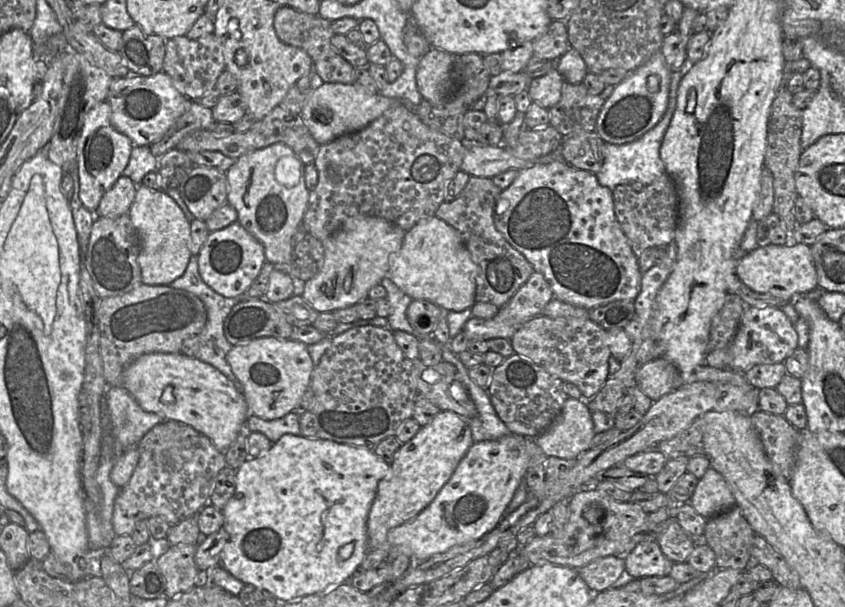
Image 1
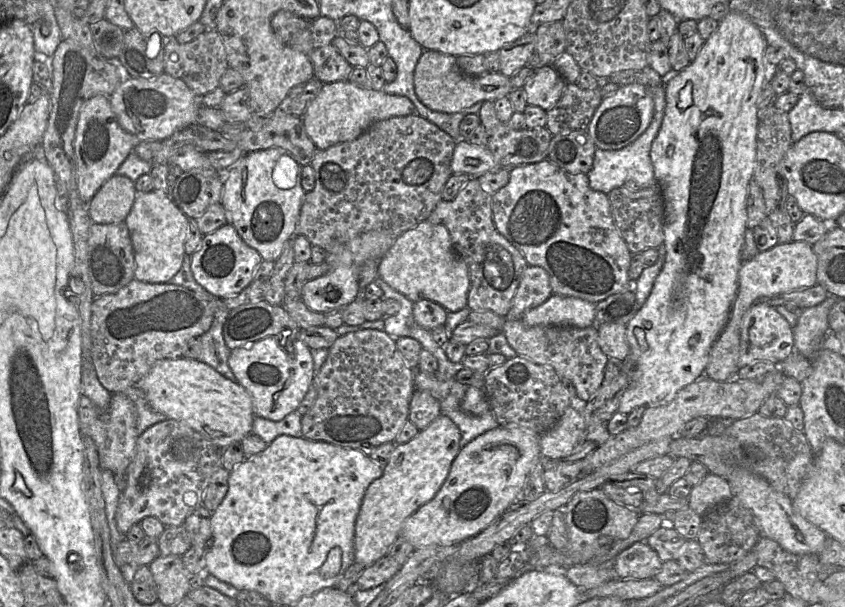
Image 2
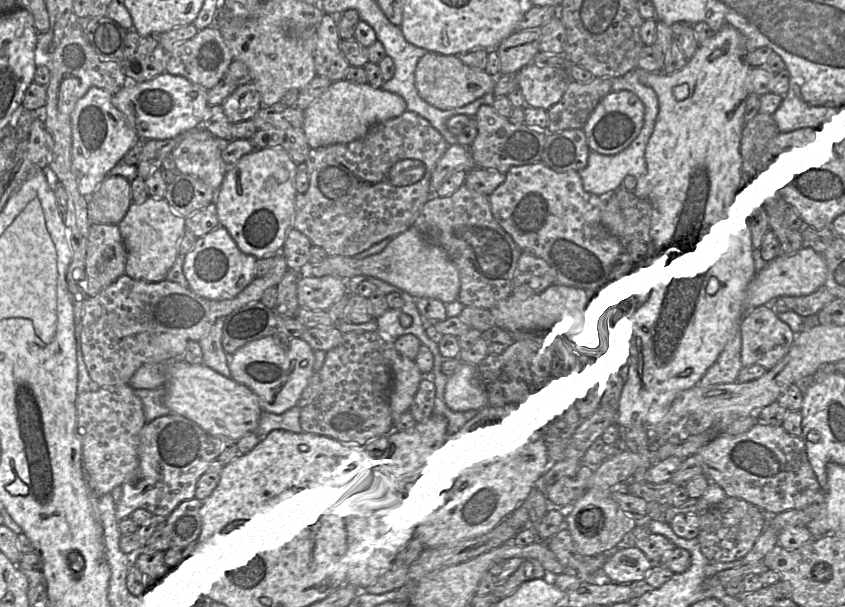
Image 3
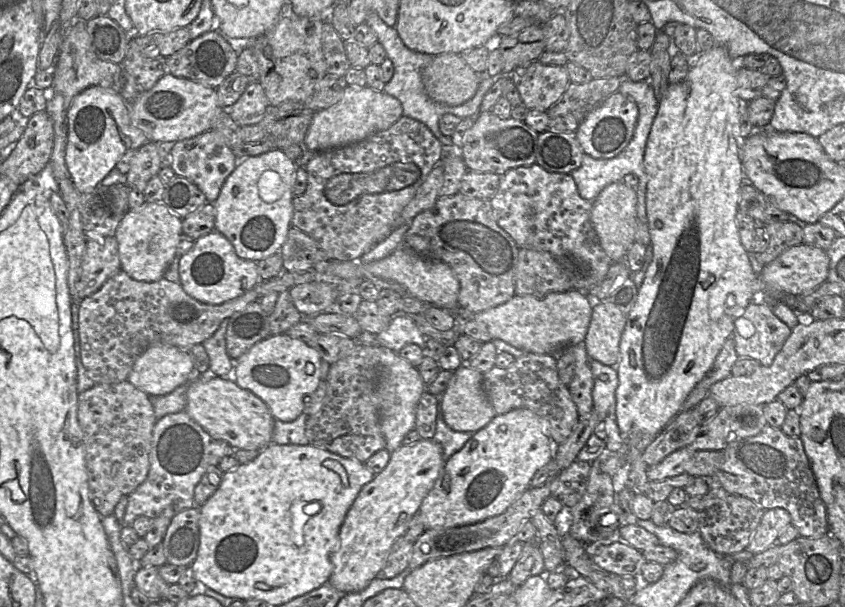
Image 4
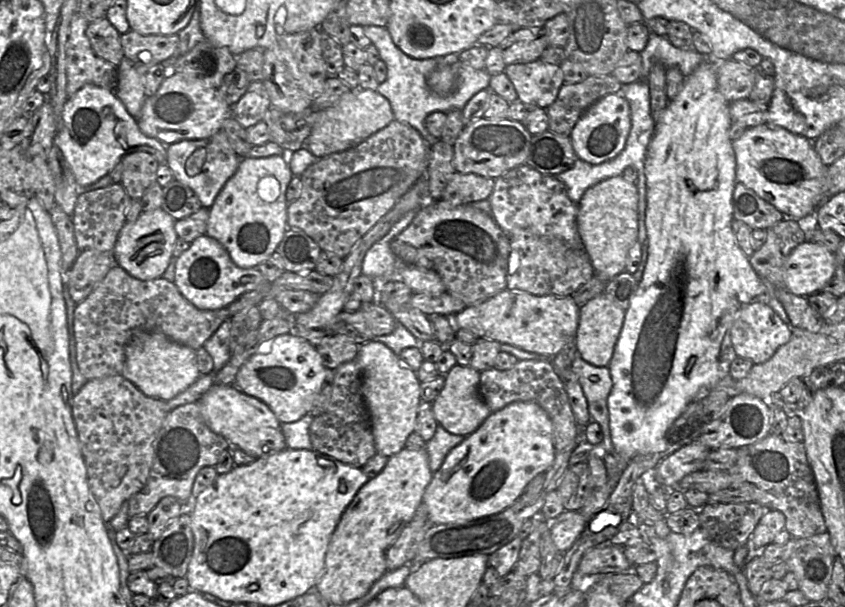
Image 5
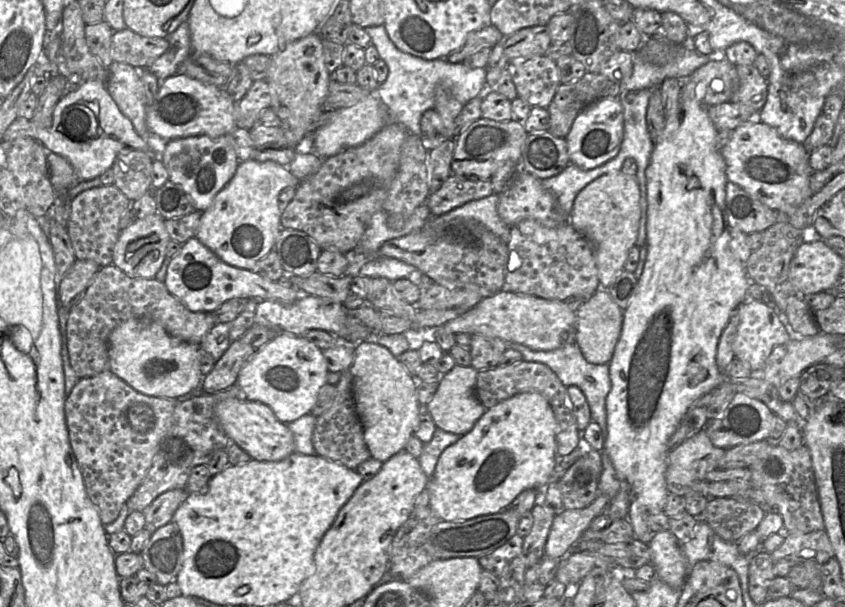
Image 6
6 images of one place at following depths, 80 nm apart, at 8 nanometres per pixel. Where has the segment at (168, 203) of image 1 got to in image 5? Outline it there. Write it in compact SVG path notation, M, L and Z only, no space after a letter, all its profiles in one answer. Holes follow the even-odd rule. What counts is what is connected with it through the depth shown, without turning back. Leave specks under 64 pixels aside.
M161 207L142 212L134 222L126 222L119 232L114 246L117 264L132 277L153 280L162 277L172 258L178 239L175 219Z

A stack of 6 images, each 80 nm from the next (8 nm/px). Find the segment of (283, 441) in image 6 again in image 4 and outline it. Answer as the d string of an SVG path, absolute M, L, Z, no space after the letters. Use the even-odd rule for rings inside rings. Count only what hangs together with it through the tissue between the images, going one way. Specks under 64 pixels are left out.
M228 378L192 379L184 410L213 438L226 441L233 449L264 449L272 443L275 419L267 404Z

